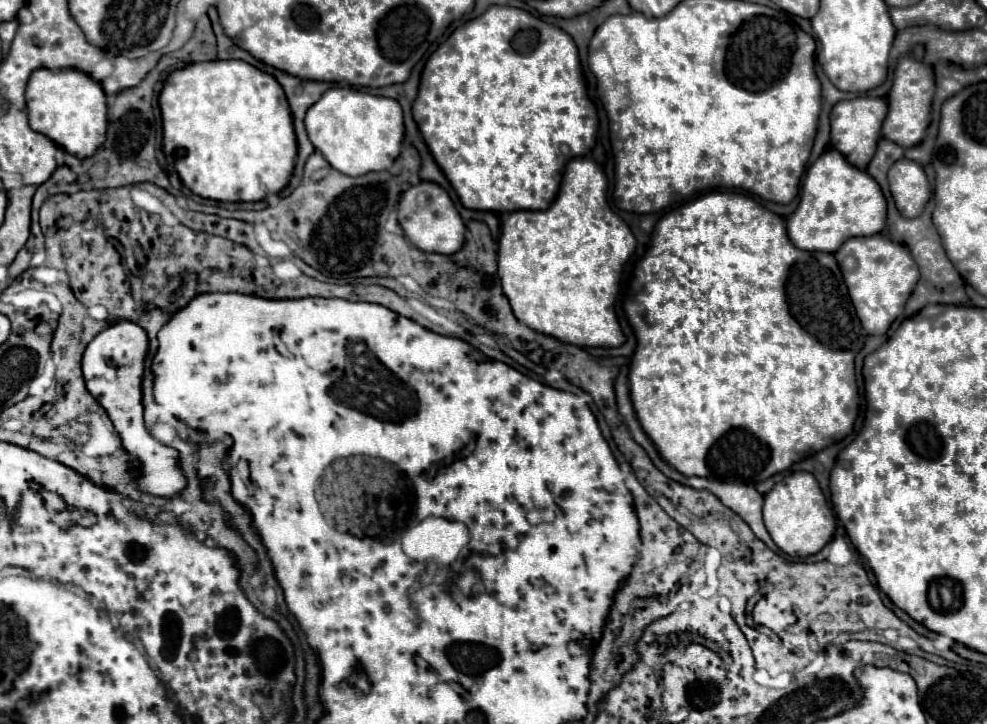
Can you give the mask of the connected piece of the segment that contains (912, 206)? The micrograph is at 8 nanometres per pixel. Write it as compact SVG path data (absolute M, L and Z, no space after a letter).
M899 159L889 169L887 177L899 213L909 219L919 217L931 195L923 167L915 161Z

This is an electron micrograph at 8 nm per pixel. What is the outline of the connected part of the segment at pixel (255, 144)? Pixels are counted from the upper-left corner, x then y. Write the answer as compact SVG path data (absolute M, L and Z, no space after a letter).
M235 59L191 63L165 79L159 109L163 121L163 153L167 161L173 157L175 171L195 195L215 201L261 201L287 185L295 165L297 141L289 103L281 85L271 75Z

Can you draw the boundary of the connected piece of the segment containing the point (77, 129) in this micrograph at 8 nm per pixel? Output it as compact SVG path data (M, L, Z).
M37 69L31 73L27 89L27 115L29 125L33 131L49 137L61 149L81 155L93 155L93 151L105 141L105 127L107 127L107 105L103 87L93 81L87 73L77 69Z

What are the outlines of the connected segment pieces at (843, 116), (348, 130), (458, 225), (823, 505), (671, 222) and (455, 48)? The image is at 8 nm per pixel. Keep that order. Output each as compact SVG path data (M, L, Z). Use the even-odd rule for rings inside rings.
M855 97L851 101L839 101L829 119L831 119L831 147L835 147L853 167L865 169L875 153L881 123L887 115L887 101L877 97Z
M349 87L325 91L325 95L309 107L305 129L309 141L323 153L329 165L351 177L389 169L401 151L405 131L401 105L395 99L377 97Z
M421 181L417 185L411 185L407 191L403 191L395 211L405 237L417 249L431 251L431 253L449 253L449 255L461 249L465 239L465 225L457 209L453 207L451 199L447 197L447 191L441 189L437 183ZM419 199L423 199L423 203L419 203Z
M793 473L779 481L763 503L763 521L775 545L791 557L809 557L821 551L835 533L835 515L811 473Z
M715 191L699 199L693 199L679 207L681 213L665 215L653 229L651 249L643 259L637 261L629 291L623 299L623 311L637 337L637 353L631 359L629 389L637 419L643 431L655 443L659 455L685 477L705 477L715 481L757 485L781 471L787 471L793 463L801 461L809 451L821 451L831 443L847 437L853 429L857 417L857 381L853 359L863 347L867 333L863 331L855 309L847 297L847 287L843 283L837 261L831 253L801 251L797 249L785 229L785 219L771 213L753 197L743 193Z
M499 5L489 7L481 17L455 29L449 35L449 39L445 43L441 43L437 47L437 51L427 59L423 73L421 73L419 95L413 103L413 119L427 143L433 159L437 161L437 165L441 167L441 171L445 173L445 177L449 179L453 189L457 191L461 203L467 209L493 211L493 213L511 213L511 211L519 211L519 209L529 209L529 211L547 209L559 191L559 183L561 183L565 165L575 157L585 157L591 153L591 147L595 143L595 129L597 129L597 109L587 97L585 83L581 77L577 47L575 47L573 39L563 29L533 17L531 13L527 13L523 9L499 7Z

